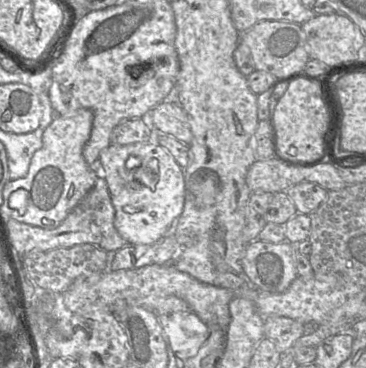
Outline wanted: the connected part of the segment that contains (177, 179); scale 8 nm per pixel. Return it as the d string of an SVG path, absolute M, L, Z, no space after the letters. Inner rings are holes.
M157 142L120 145L111 143L103 149L95 166L108 185L115 208L114 226L118 233L133 246L150 246L171 233L174 224L184 209L184 168L179 166L169 151ZM129 156L140 159L157 159L158 174L140 166L128 170L125 166Z

